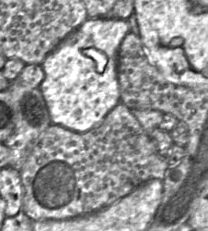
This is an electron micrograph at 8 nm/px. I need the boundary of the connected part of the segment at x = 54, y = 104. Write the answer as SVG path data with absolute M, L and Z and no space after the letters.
M88 18L45 58L41 64L45 78L39 89L52 124L85 133L98 126L121 102L117 59L119 47L129 32L128 20Z

